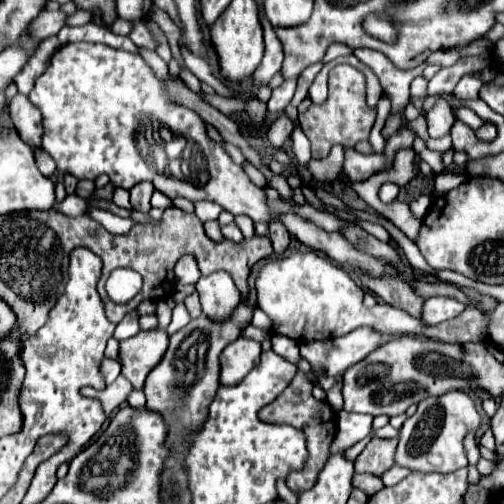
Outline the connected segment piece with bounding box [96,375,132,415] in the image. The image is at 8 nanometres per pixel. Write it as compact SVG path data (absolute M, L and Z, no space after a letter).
M120 375L102 393L96 393L96 397L100 397L100 401L102 401L104 409L106 409L106 415L110 415L116 407L120 407L126 401L126 397L128 397L130 391L132 391L132 385Z

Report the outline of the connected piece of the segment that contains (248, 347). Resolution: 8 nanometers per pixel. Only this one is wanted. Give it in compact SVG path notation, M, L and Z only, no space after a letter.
M240 337L234 343L230 343L222 357L220 357L220 365L222 365L222 373L220 373L220 383L238 383L240 379L244 379L248 375L248 371L252 371L252 367L256 367L256 363L260 361L262 355L262 347L260 343Z

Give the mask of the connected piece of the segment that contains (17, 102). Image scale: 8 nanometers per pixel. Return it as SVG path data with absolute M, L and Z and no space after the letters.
M16 95L10 103L10 115L16 125L16 131L20 139L30 145L32 149L40 147L40 135L42 135L42 117L40 111L28 101L24 95Z

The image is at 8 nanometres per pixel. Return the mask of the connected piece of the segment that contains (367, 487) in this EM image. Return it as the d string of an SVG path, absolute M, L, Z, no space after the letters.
M354 475L354 479L352 479L352 483L358 487L358 489L362 489L368 497L372 497L372 495L376 495L376 491L380 491L384 485L382 485L382 479L378 479L378 477L374 477L374 475Z

